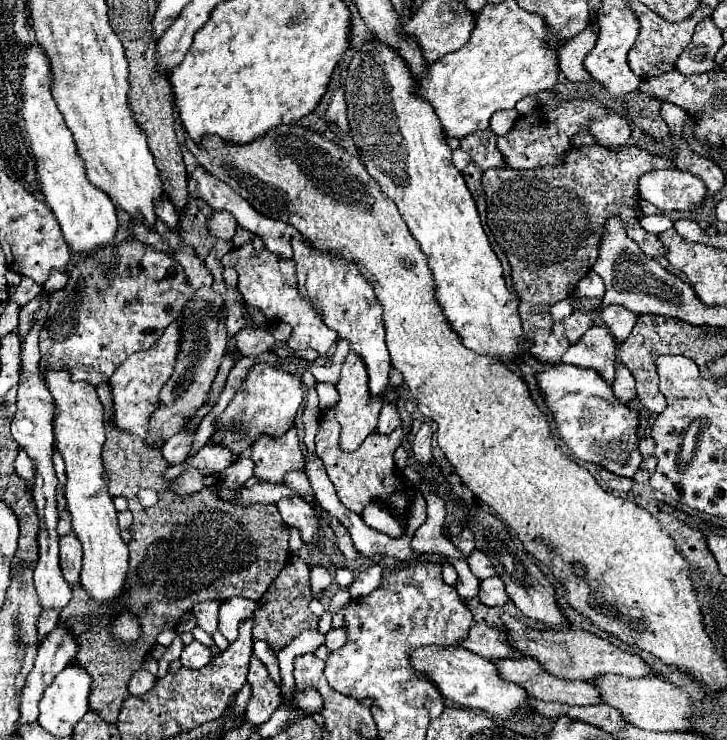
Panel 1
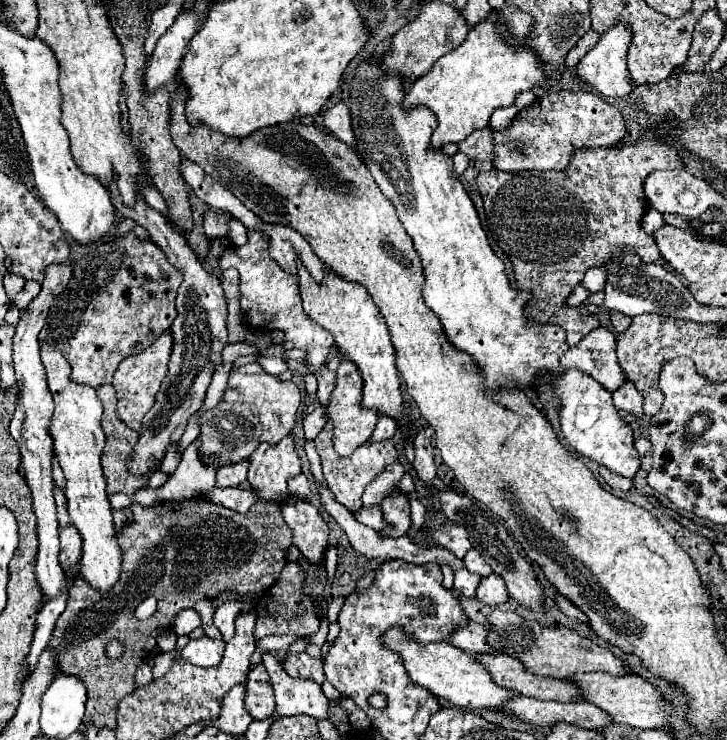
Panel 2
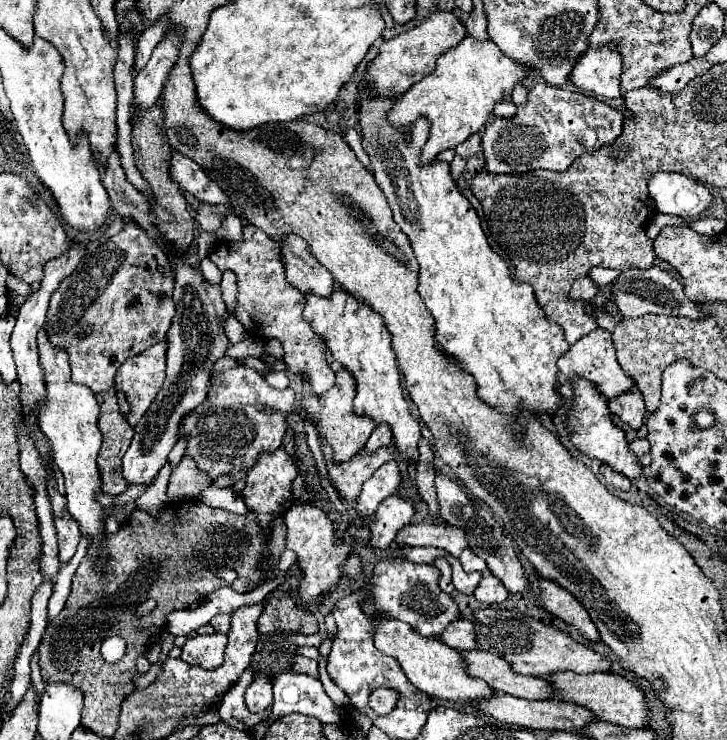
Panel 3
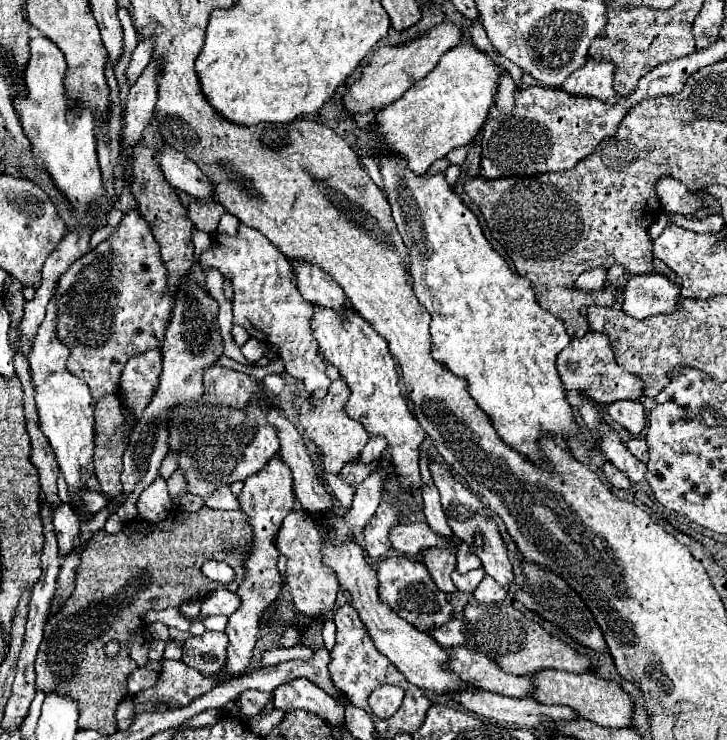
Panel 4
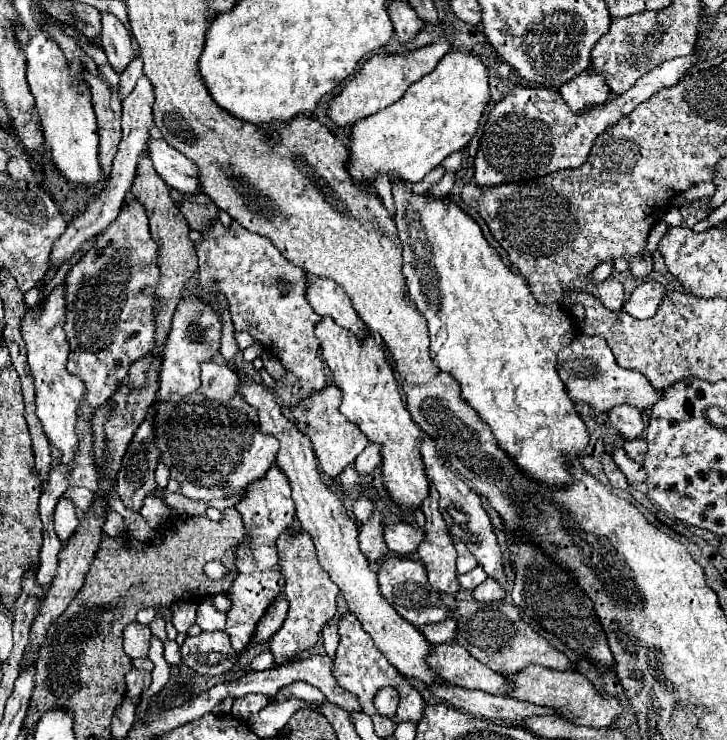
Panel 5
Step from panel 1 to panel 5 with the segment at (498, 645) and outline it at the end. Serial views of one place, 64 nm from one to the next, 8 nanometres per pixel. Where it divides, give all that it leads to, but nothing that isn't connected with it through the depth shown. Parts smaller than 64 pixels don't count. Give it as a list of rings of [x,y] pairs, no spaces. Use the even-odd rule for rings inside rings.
[[[448,618],[446,622],[442,624],[430,624],[430,626],[424,626],[420,628],[420,632],[426,636],[426,640],[430,640],[432,644],[452,644],[456,642],[456,618]]]

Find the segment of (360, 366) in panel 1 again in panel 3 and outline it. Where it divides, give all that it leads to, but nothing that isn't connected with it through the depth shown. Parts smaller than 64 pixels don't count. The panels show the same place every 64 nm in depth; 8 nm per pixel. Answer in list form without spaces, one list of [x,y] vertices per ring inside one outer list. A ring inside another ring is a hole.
[[[342,368],[338,374],[336,374],[336,384],[332,386],[332,390],[328,390],[322,398],[318,398],[316,402],[310,402],[308,404],[308,398],[302,402],[304,406],[304,412],[316,420],[318,424],[318,430],[320,430],[320,436],[324,436],[332,450],[334,450],[334,458],[336,462],[342,462],[342,460],[348,460],[350,456],[358,454],[364,444],[368,442],[372,430],[374,430],[374,420],[368,418],[368,416],[358,416],[354,414],[354,396],[356,396],[356,380],[354,380],[354,374],[348,372],[346,368]]]

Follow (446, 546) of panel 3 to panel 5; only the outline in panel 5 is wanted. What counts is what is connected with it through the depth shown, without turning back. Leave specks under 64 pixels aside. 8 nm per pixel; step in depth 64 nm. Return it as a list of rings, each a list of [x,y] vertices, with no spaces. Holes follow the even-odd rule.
[[[406,522],[386,524],[384,540],[394,554],[412,554],[424,542],[426,532],[420,526],[412,526]]]

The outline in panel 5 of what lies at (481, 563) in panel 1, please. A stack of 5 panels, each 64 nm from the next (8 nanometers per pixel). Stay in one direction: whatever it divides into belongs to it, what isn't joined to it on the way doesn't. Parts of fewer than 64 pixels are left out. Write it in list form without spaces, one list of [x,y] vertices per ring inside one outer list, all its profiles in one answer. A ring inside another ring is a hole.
[[[456,540],[454,546],[456,546],[456,552],[458,552],[458,574],[466,574],[466,572],[470,572],[472,568],[478,566],[478,560],[476,560],[474,554],[466,548],[464,542]]]

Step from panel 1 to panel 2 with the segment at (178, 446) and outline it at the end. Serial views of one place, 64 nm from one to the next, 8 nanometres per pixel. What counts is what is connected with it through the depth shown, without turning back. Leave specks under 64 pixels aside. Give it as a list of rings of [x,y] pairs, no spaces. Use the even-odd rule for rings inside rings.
[[[172,442],[172,444],[166,448],[166,456],[164,456],[164,460],[162,460],[160,470],[162,472],[174,472],[174,470],[178,468],[178,464],[180,464],[180,458],[182,458],[182,454],[178,452],[178,442]]]

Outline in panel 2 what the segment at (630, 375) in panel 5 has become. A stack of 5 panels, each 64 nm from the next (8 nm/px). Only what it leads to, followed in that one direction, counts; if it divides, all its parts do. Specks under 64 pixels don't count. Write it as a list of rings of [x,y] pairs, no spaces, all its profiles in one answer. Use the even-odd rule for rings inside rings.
[[[596,328],[588,332],[574,348],[568,348],[560,358],[562,370],[578,368],[610,392],[614,392],[624,382],[624,372],[616,360],[616,336],[608,328]]]

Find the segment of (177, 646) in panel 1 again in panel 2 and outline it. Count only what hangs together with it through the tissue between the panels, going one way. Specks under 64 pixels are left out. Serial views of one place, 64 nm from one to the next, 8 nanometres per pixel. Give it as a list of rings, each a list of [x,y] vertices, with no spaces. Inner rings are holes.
[[[172,650],[172,652],[162,652],[162,654],[158,654],[154,662],[156,662],[154,668],[152,668],[154,678],[162,678],[162,674],[168,672],[170,666],[172,666],[172,662],[174,662],[174,650]]]

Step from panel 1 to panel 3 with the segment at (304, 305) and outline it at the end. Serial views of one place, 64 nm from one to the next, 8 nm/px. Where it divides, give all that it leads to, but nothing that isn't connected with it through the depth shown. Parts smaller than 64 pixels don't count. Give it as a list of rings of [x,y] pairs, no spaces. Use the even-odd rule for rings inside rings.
[[[246,224],[244,242],[222,242],[208,254],[208,258],[220,270],[234,270],[238,276],[238,306],[236,316],[242,320],[244,328],[254,334],[260,332],[264,338],[278,338],[284,348],[284,362],[288,372],[306,372],[310,376],[310,386],[318,396],[324,396],[328,388],[334,386],[336,374],[326,362],[326,342],[310,328],[302,318],[304,294],[290,286],[285,268],[278,256],[278,244],[264,234],[264,230]]]

